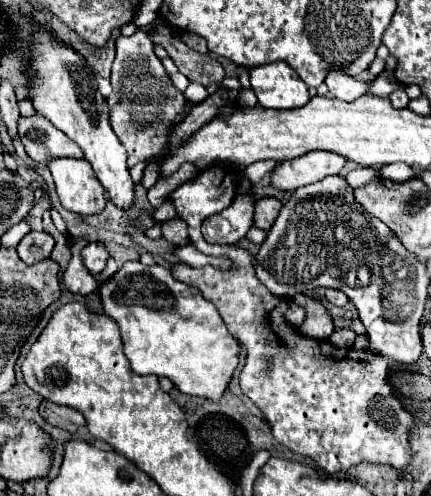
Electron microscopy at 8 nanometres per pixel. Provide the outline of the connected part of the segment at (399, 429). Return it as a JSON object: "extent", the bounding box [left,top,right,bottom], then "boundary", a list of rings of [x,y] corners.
{"extent":[171,164,415,474],"boundary":[[[215,164],[213,168],[205,170],[203,176],[197,176],[195,180],[181,184],[171,194],[177,214],[189,224],[191,244],[203,254],[227,256],[237,264],[237,268],[231,272],[219,272],[213,266],[205,266],[203,270],[189,270],[187,264],[175,264],[173,266],[175,278],[197,288],[205,300],[215,304],[229,332],[247,348],[247,364],[239,376],[239,382],[243,392],[257,404],[257,408],[269,420],[273,436],[277,438],[279,444],[287,446],[297,454],[313,458],[317,466],[321,466],[331,474],[347,470],[359,462],[377,462],[377,464],[391,464],[393,468],[405,468],[411,460],[411,446],[407,442],[407,434],[415,418],[409,412],[405,412],[403,406],[397,402],[397,398],[391,394],[391,386],[387,384],[385,378],[389,362],[367,350],[347,350],[347,348],[339,350],[329,342],[319,342],[313,338],[299,336],[297,330],[289,326],[283,318],[287,300],[271,296],[271,292],[265,286],[261,286],[261,282],[255,278],[255,272],[249,266],[253,256],[237,246],[207,246],[205,238],[201,238],[203,220],[231,206],[237,182],[239,176],[231,168],[227,168],[225,164]]]}

